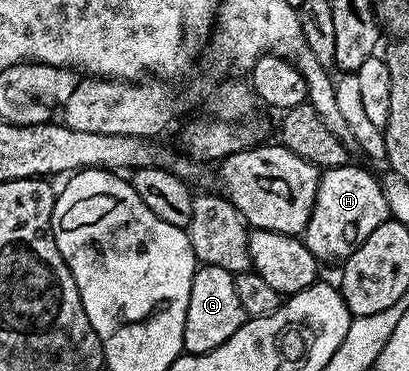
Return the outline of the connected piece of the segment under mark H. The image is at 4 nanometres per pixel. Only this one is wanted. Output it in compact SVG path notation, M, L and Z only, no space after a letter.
M347 164L332 169L325 169L320 176L314 208L306 224L302 241L310 248L317 263L336 262L343 264L378 228L378 224L389 221L388 204L384 188L379 177L375 178L368 170L360 166Z

